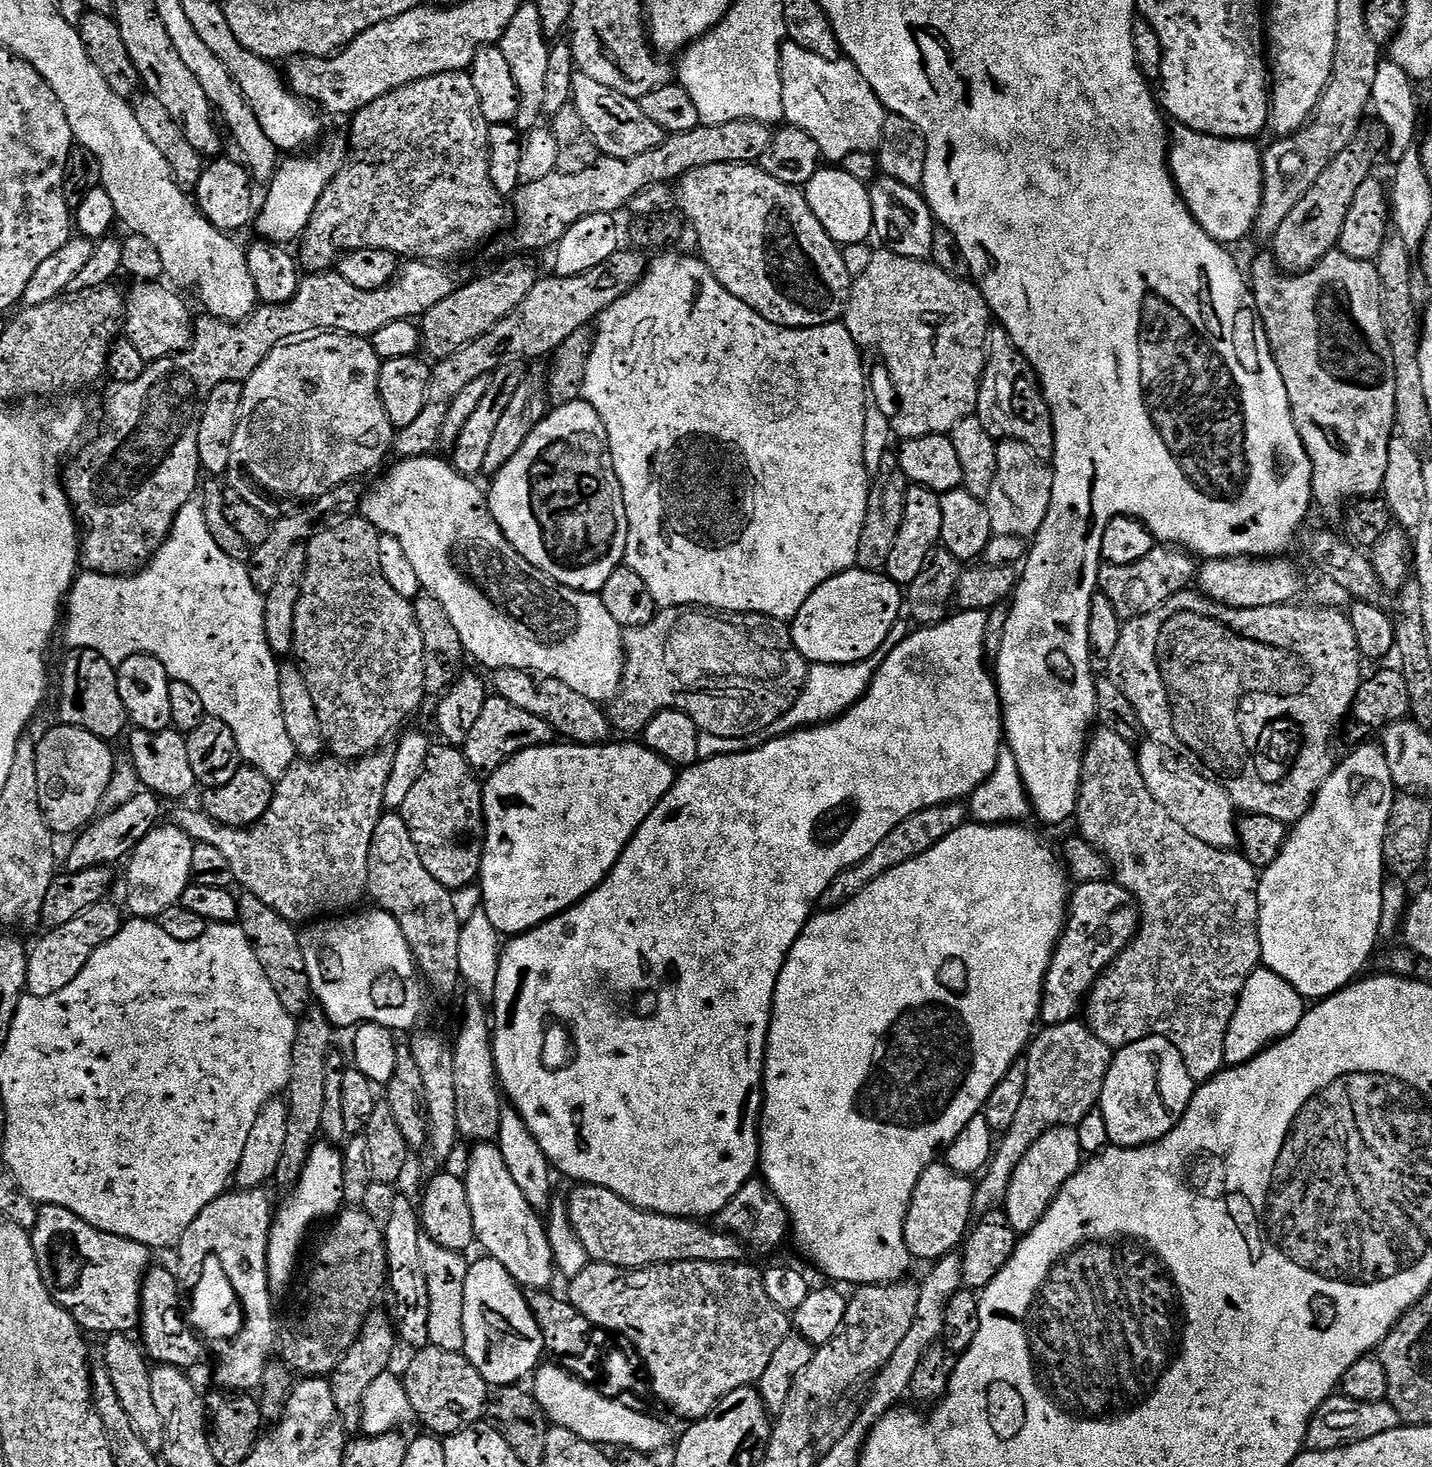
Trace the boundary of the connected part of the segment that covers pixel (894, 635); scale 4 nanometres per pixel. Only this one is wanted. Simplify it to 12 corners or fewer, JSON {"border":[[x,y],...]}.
{"border":[[902,618],[871,658],[813,664],[767,735],[835,720],[866,694],[912,628]]}

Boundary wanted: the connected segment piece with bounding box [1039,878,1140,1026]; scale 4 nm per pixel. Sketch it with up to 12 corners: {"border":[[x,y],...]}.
{"border":[[1115,879],[1077,883],[1039,1023],[1077,1019],[1139,927]]}

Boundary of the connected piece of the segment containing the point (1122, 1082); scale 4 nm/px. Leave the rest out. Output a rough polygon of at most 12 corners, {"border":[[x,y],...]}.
{"border":[[1151,1036],[1115,1049],[1098,1105],[1109,1141],[1178,1126],[1197,1087]]}

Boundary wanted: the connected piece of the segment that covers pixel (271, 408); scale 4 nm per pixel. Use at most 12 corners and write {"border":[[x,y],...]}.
{"border":[[371,339],[243,381],[231,471],[280,500],[374,471],[398,431]]}

